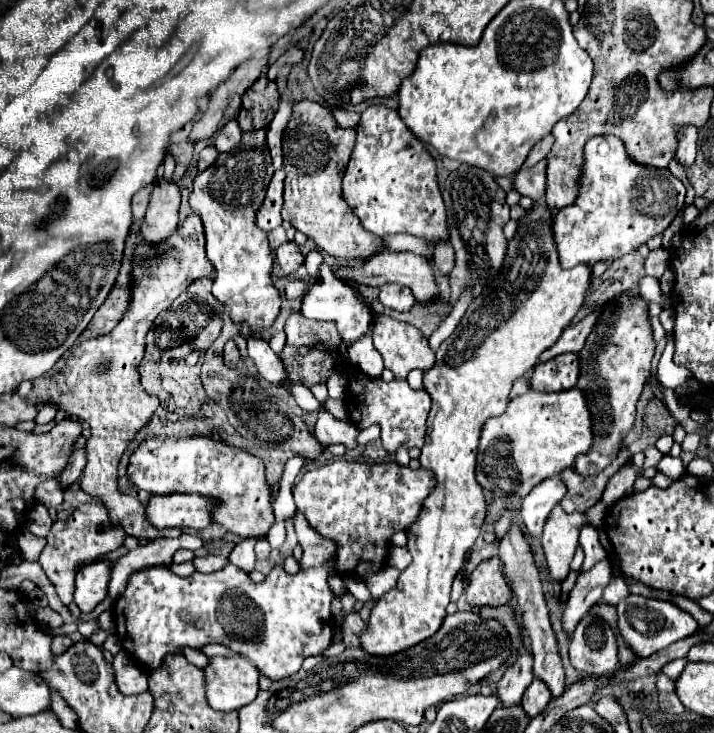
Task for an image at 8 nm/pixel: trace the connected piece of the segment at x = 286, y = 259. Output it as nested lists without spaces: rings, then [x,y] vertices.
[[[288,241],[288,243],[282,243],[280,247],[276,247],[276,261],[280,265],[282,275],[288,277],[304,263],[304,257],[300,253],[300,247],[294,241]]]

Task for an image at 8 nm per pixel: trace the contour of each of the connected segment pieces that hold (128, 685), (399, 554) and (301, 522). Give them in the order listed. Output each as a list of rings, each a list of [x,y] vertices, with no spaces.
[[[120,651],[112,661],[114,673],[116,673],[116,685],[120,687],[120,693],[124,695],[136,695],[148,691],[148,675],[134,663],[134,659]]]
[[[390,547],[388,557],[384,559],[384,563],[398,569],[398,571],[402,571],[410,563],[410,553],[406,551],[406,547]]]
[[[296,513],[294,517],[294,527],[296,527],[296,535],[298,535],[298,543],[302,545],[302,559],[300,559],[300,571],[322,565],[324,561],[330,561],[336,555],[336,543],[332,539],[326,539],[322,535],[318,535],[308,521],[304,519],[304,515]]]

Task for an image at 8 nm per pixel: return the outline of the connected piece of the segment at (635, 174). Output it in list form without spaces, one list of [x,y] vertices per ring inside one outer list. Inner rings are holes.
[[[604,135],[592,137],[586,143],[580,189],[576,203],[560,209],[554,219],[554,239],[564,269],[572,269],[578,263],[596,263],[600,259],[614,261],[636,251],[648,239],[666,231],[682,209],[686,197],[684,183],[668,169],[656,171],[632,163],[620,139]]]

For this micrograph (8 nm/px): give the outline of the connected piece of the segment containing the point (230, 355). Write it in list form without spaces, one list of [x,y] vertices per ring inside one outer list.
[[[228,341],[228,343],[224,345],[224,363],[226,363],[228,367],[234,367],[236,361],[238,361],[238,357],[240,357],[240,353],[238,353],[236,343],[234,343],[234,341]]]

